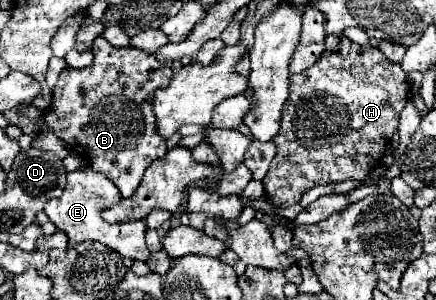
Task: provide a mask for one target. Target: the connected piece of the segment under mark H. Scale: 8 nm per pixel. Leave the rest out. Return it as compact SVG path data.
M342 38L336 50L326 50L318 62L290 78L290 98L288 110L284 112L284 122L280 122L280 132L274 138L276 156L264 176L264 192L272 204L280 208L290 208L300 202L302 194L318 184L342 182L342 180L364 180L374 166L378 166L380 156L392 134L398 128L398 116L410 96L410 82L400 64L390 64L384 54L370 44L356 44Z

